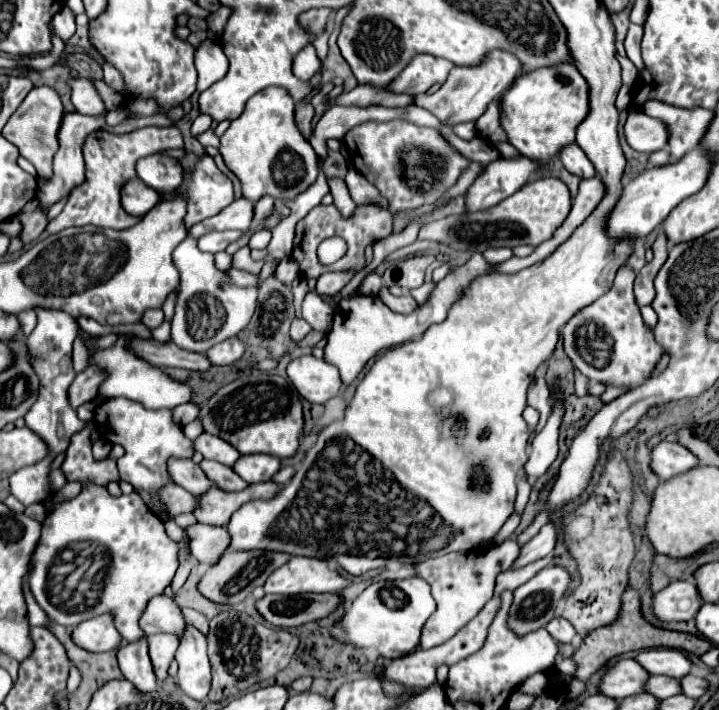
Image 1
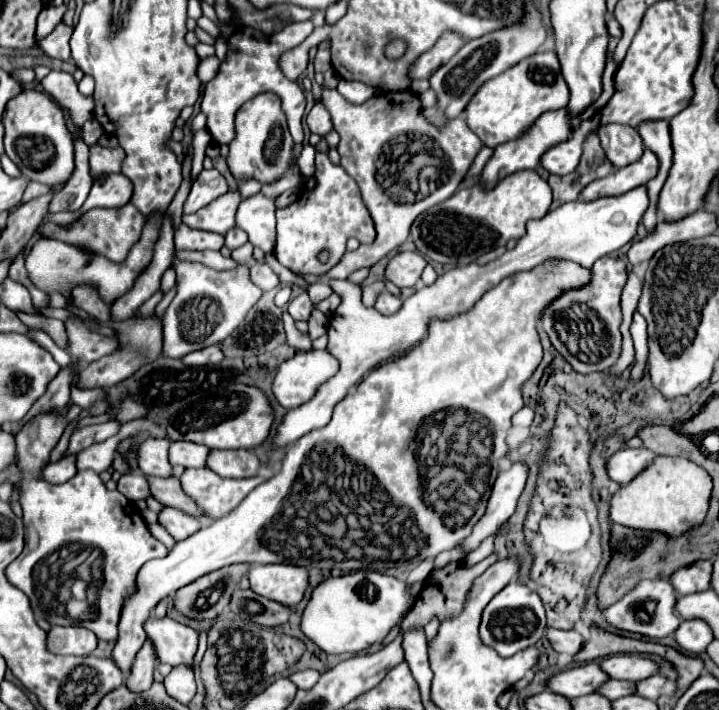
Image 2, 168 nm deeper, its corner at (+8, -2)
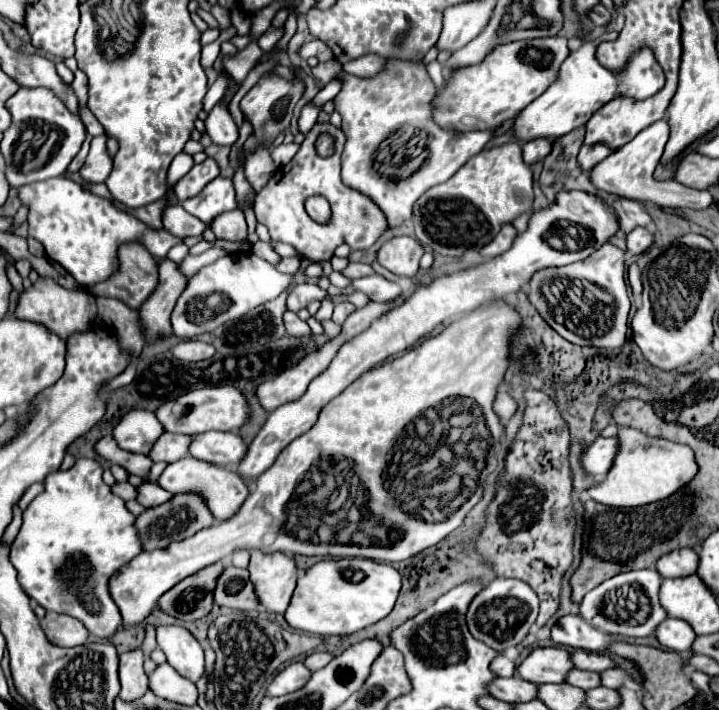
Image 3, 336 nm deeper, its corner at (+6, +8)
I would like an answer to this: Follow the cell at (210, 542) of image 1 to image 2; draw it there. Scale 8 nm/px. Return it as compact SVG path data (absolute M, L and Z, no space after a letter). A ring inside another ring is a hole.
M168 506L160 512L158 520L172 534L174 540L184 540L184 538L188 538L190 534L194 534L196 530L202 528L202 522L200 520L196 520L196 518L184 514L180 510L168 508Z

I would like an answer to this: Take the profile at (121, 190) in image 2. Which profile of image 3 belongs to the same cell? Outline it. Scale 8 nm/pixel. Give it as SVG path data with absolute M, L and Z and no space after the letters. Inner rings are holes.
M96 136L90 140L90 152L84 166L78 170L88 182L104 182L112 170L112 158L106 152L106 136Z

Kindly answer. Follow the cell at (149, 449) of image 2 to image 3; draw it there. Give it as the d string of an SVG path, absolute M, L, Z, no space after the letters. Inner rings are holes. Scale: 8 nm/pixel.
M130 410L122 416L120 424L112 430L116 444L126 452L148 454L152 444L164 432L162 424L148 410Z

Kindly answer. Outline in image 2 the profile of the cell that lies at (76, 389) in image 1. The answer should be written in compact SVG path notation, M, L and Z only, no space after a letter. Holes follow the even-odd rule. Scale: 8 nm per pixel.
M156 316L152 318L128 318L124 322L118 322L114 324L120 332L120 350L114 352L112 356L106 356L106 358L100 358L96 362L90 362L86 368L80 370L80 376L78 376L78 388L80 390L88 390L88 388L110 388L122 380L126 380L128 376L132 376L144 362L152 362L160 356L162 352L162 324Z

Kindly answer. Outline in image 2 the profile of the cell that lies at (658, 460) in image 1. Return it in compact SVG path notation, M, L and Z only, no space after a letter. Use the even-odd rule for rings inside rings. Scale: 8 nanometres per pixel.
M624 448L608 460L608 476L618 484L628 484L630 478L640 474L640 470L644 470L644 466L650 466L652 458L656 458L656 456L658 454L654 454L648 448L636 448L636 450Z

